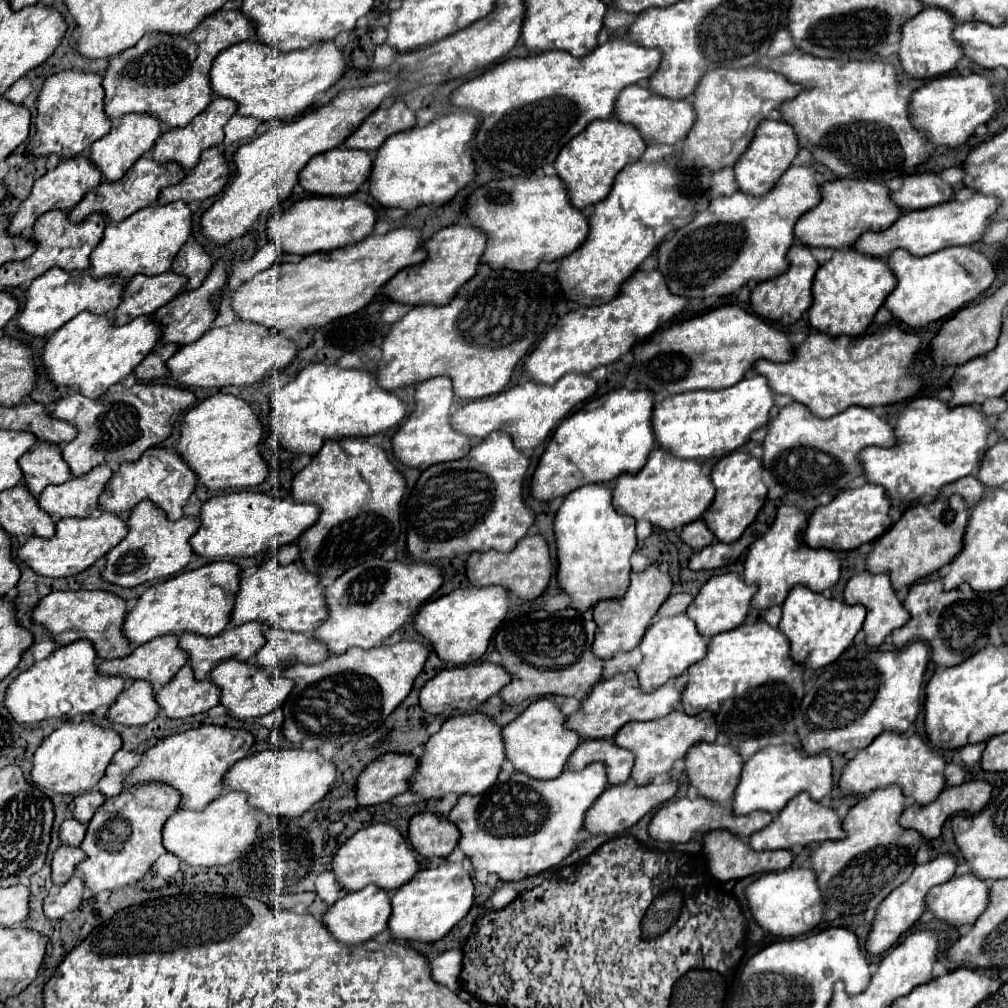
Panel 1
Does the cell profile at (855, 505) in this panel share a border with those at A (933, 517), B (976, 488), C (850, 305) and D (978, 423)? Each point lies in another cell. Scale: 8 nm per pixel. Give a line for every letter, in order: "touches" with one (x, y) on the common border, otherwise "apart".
A: touches (882, 533)
B: apart
C: apart
D: touches (883, 489)

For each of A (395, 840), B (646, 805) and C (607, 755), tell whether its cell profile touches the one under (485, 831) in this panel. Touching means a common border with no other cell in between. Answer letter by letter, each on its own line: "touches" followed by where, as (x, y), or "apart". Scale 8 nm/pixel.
A: apart
B: touches (589, 808)
C: touches (590, 763)

